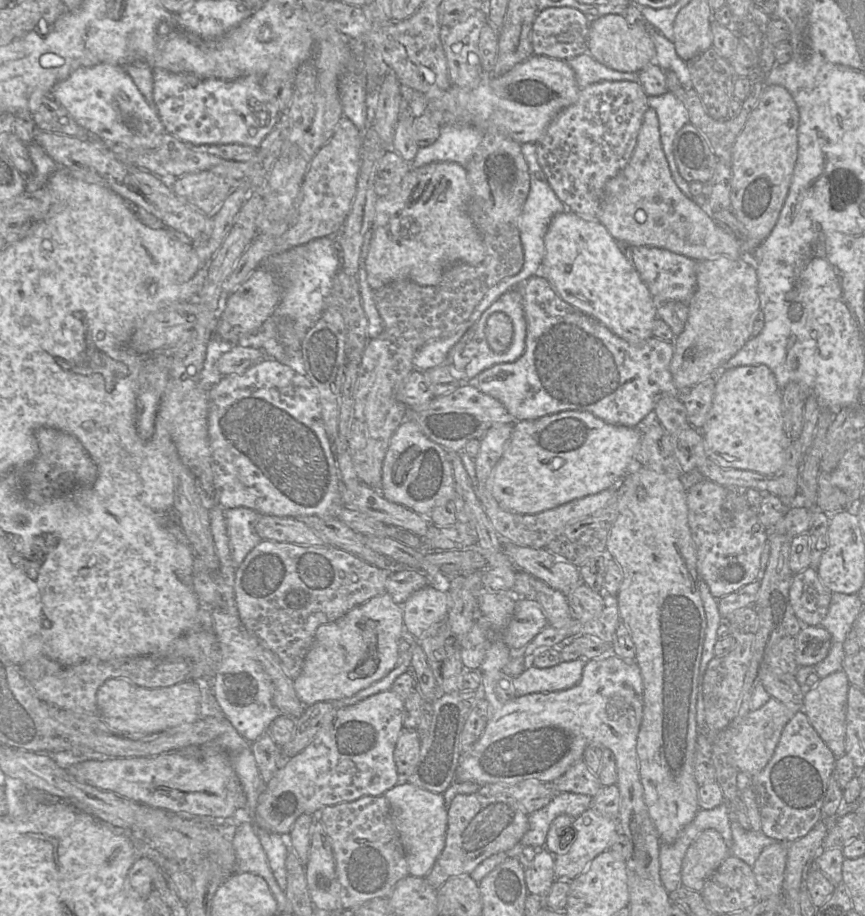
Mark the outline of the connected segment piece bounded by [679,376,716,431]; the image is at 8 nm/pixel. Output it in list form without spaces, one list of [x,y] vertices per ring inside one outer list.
[[[710,376],[688,390],[679,390],[679,399],[687,411],[687,419],[691,426],[701,430],[712,407],[716,386],[716,376]]]

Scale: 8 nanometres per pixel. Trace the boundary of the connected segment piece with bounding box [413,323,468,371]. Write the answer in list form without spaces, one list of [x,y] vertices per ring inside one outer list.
[[[462,323],[452,334],[447,337],[429,341],[415,354],[414,370],[426,371],[430,368],[445,364],[450,349],[461,339],[467,331],[467,324]]]

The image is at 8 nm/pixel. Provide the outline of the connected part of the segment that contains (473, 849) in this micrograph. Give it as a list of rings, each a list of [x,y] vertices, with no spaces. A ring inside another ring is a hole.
[[[457,794],[448,809],[445,846],[424,877],[435,889],[449,878],[470,873],[490,856],[512,849],[529,829],[528,813],[512,797]]]

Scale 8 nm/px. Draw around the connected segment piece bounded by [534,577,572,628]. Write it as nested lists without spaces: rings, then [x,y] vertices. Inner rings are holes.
[[[536,577],[534,588],[536,601],[541,604],[548,623],[555,628],[566,626],[572,619],[572,612],[566,595]]]

